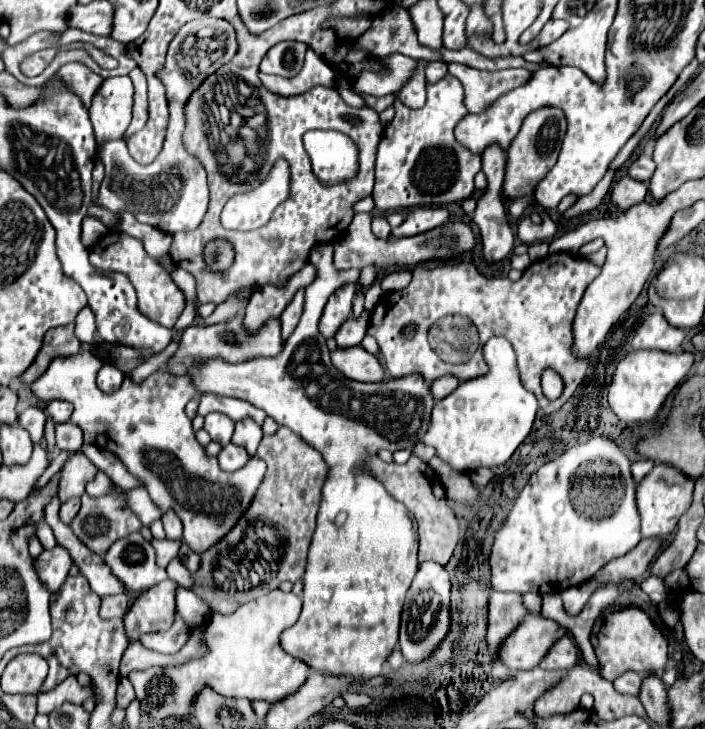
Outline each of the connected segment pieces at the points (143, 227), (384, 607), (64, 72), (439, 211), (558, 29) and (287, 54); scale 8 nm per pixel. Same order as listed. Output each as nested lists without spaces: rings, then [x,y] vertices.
[[[122,212],[122,222],[120,226],[116,226],[114,230],[120,230],[120,232],[126,232],[134,238],[140,238],[146,252],[152,256],[152,258],[160,258],[164,254],[168,254],[168,248],[170,248],[170,242],[172,242],[172,236],[166,234],[166,232],[156,232],[156,228],[148,226],[148,224],[140,224],[136,222],[136,218],[130,214],[130,212]]]
[[[328,244],[316,246],[310,252],[310,262],[316,268],[316,278],[306,288],[304,314],[278,356],[258,356],[238,364],[230,364],[222,358],[208,358],[190,366],[186,374],[200,394],[232,396],[254,404],[256,408],[262,408],[270,418],[274,418],[280,426],[288,426],[298,436],[304,436],[304,440],[324,456],[326,464],[330,466],[330,476],[322,488],[318,526],[308,550],[302,612],[298,622],[280,634],[280,646],[284,652],[302,660],[316,672],[328,676],[374,678],[380,676],[382,664],[398,642],[404,596],[418,568],[418,536],[414,532],[410,512],[404,508],[404,504],[392,500],[386,488],[374,476],[362,474],[360,468],[364,466],[368,454],[376,454],[380,448],[386,448],[390,452],[396,452],[400,448],[414,448],[416,442],[420,442],[420,438],[426,434],[434,400],[430,396],[428,382],[424,382],[424,378],[420,376],[362,384],[348,380],[340,370],[332,366],[326,340],[318,332],[318,320],[330,294],[344,284],[356,282],[360,272],[336,270],[332,264],[332,254],[328,252]]]
[[[68,62],[68,64],[64,64],[54,76],[58,80],[62,80],[62,84],[82,100],[86,110],[90,110],[92,98],[94,98],[94,94],[98,92],[98,88],[104,82],[102,76],[98,76],[92,70],[88,70],[80,62]]]
[[[417,206],[406,216],[406,220],[398,228],[392,228],[390,236],[392,238],[414,236],[414,234],[420,234],[420,232],[426,232],[426,230],[432,230],[432,228],[444,224],[446,218],[449,218],[449,211],[445,207]]]
[[[550,20],[550,22],[544,26],[544,30],[536,36],[536,40],[530,42],[530,50],[536,50],[536,48],[540,48],[540,46],[548,46],[548,44],[554,42],[556,38],[560,38],[568,28],[570,28],[570,26],[568,26],[566,20]]]
[[[280,42],[264,56],[260,72],[282,78],[294,78],[302,70],[306,50],[308,46],[302,42]]]

